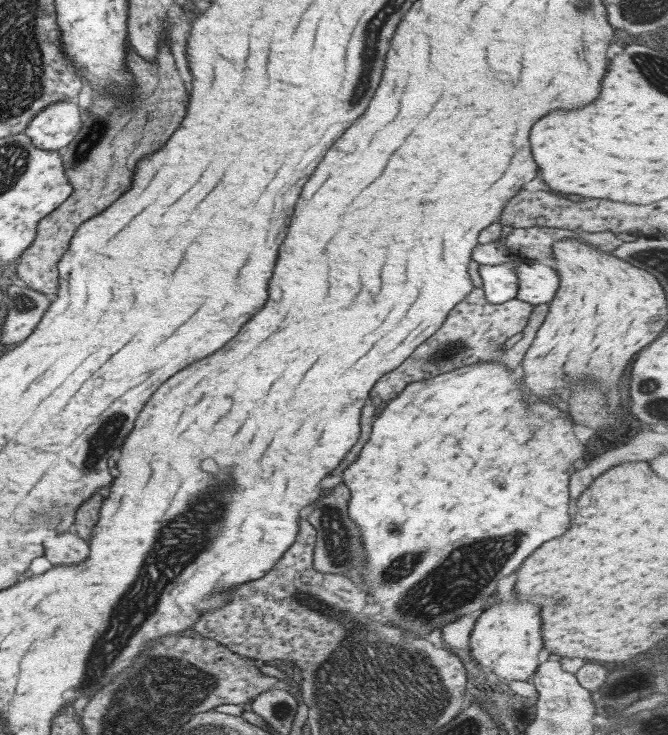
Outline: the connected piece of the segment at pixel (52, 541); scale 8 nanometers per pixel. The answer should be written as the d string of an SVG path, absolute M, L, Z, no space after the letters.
M65 534L57 538L49 538L43 542L44 556L51 566L56 564L79 564L87 558L87 542L77 534Z

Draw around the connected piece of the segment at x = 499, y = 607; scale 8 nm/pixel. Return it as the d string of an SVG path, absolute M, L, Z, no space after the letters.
M515 598L515 602L509 602L509 604L496 604L495 602L493 606L480 613L472 626L468 640L470 655L477 664L483 668L489 668L490 672L496 674L497 678L506 685L513 680L527 680L531 674L534 674L538 666L537 657L543 643L540 633L541 620L537 614L539 608L535 608L535 606L537 605L519 603L517 598Z

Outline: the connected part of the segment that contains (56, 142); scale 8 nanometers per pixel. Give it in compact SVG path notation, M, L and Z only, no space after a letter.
M74 100L54 102L40 110L23 130L39 150L59 150L81 128L80 109Z

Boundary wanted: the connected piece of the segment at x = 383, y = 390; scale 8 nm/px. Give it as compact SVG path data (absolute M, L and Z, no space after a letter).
M473 287L466 298L449 311L438 330L416 346L399 368L379 378L379 384L375 384L369 392L369 402L373 406L381 402L385 404L387 400L393 400L407 384L449 372L454 368L477 361L497 362L497 358L501 358L503 354L503 350L498 349L500 344L525 328L532 310L532 304L516 298L501 304L491 304L485 300L482 288Z

